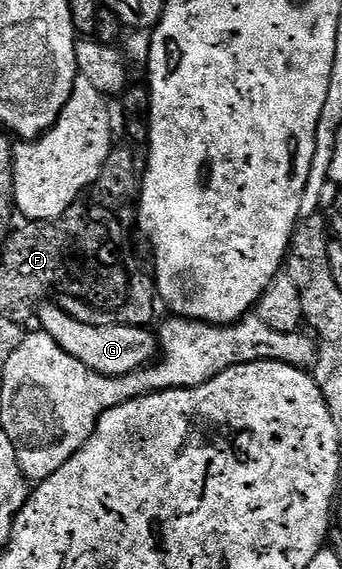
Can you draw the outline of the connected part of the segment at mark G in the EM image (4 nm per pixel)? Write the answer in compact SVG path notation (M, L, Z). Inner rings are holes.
M44 302L40 306L37 312L38 326L49 333L49 337L53 337L53 341L57 341L67 353L102 375L128 375L148 366L160 354L161 348L154 330L127 327L116 321L85 324L63 311L58 302L51 302Z

